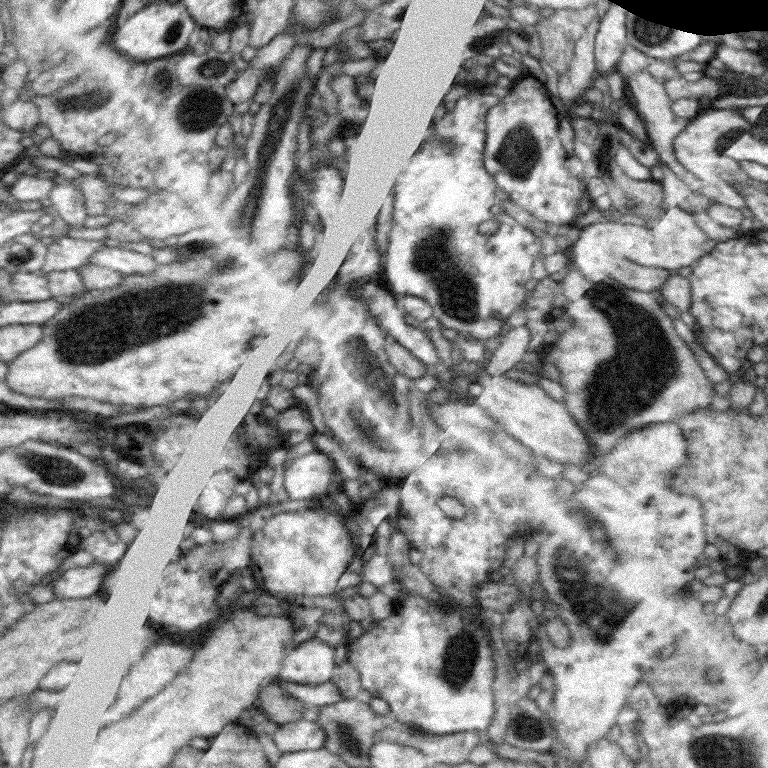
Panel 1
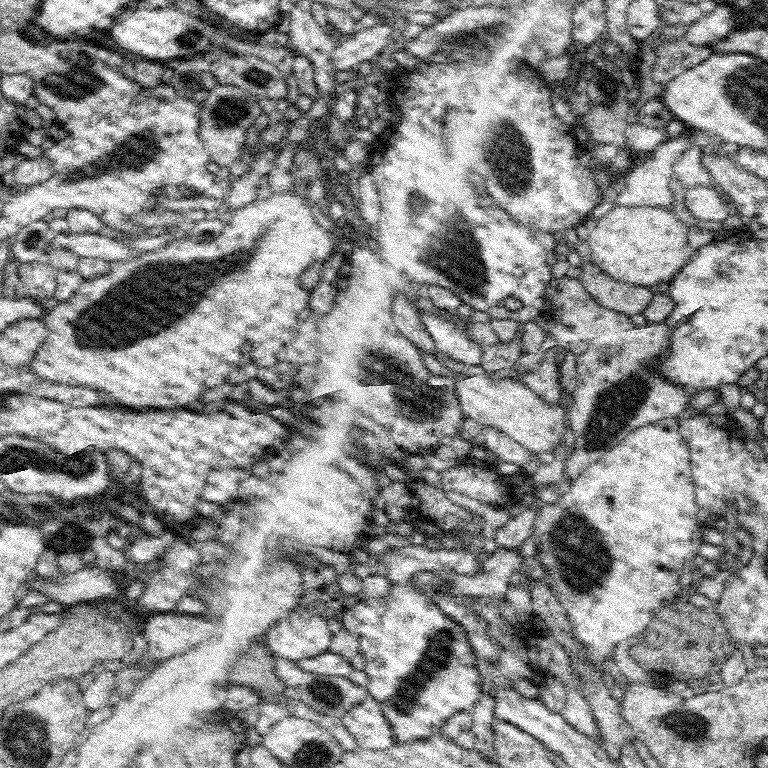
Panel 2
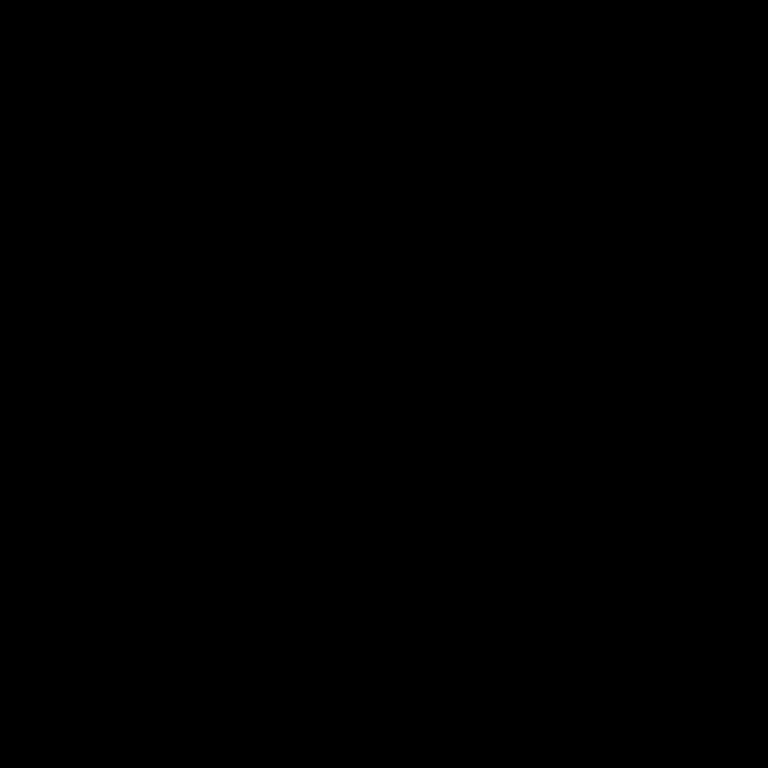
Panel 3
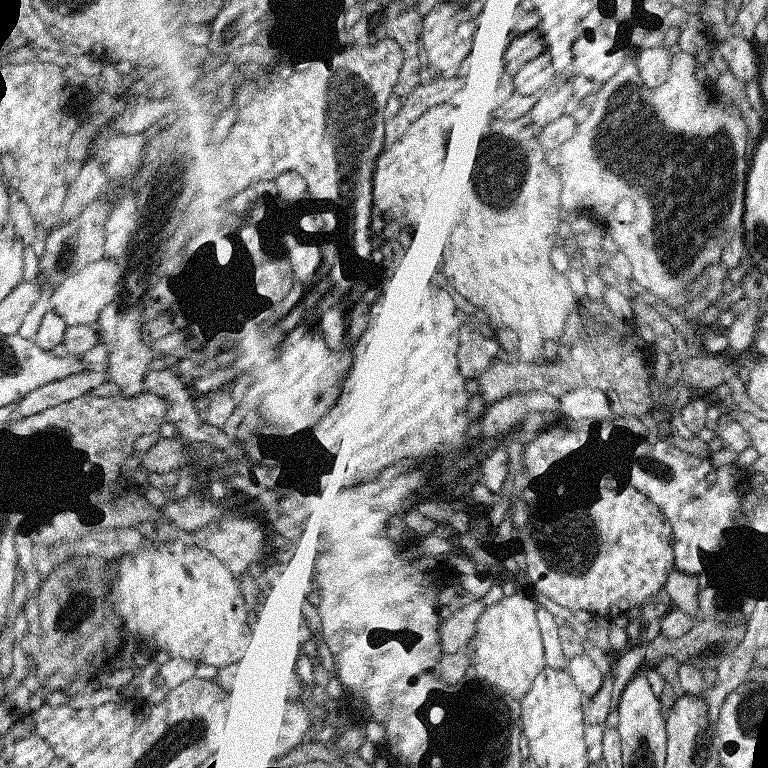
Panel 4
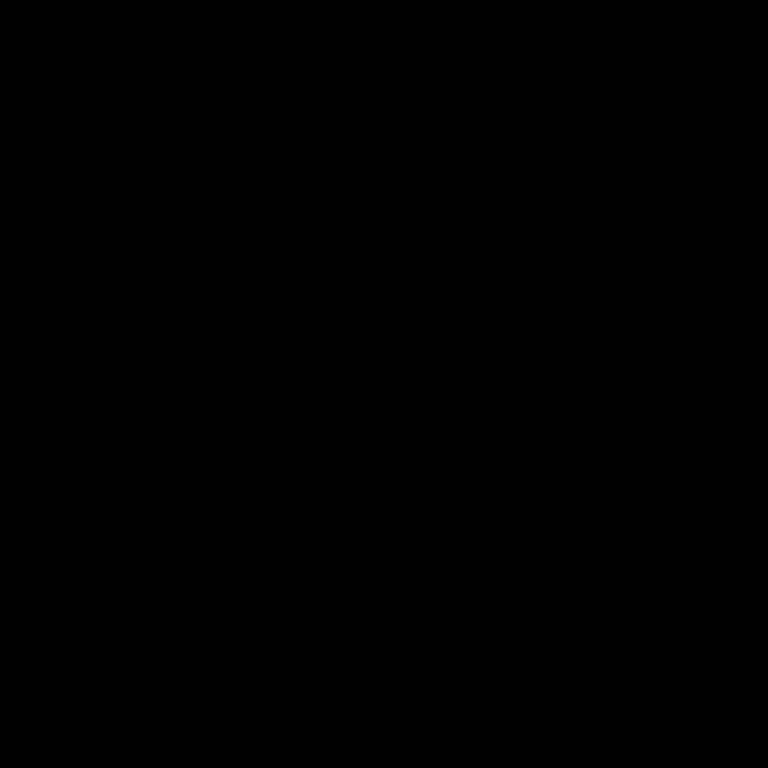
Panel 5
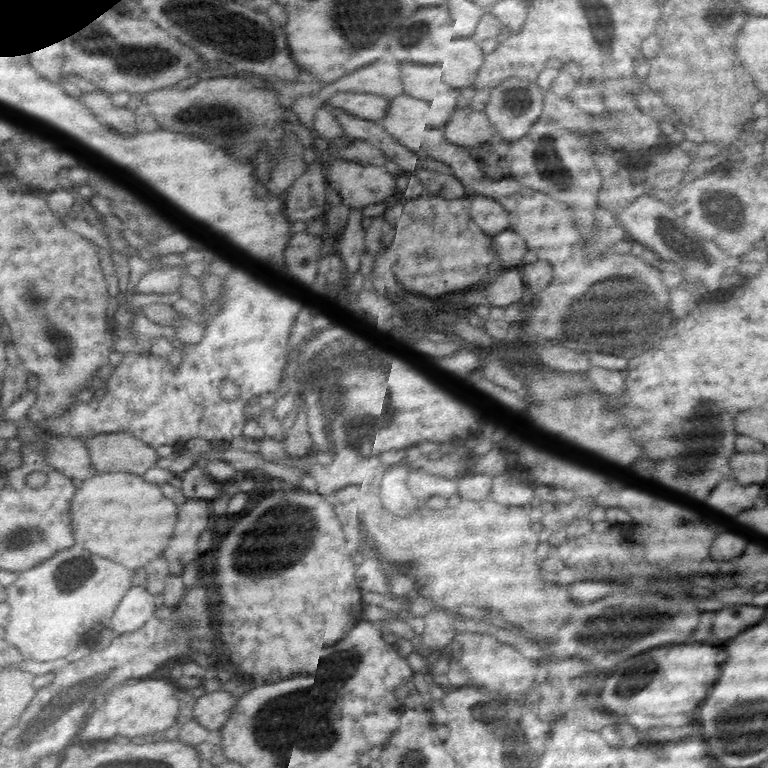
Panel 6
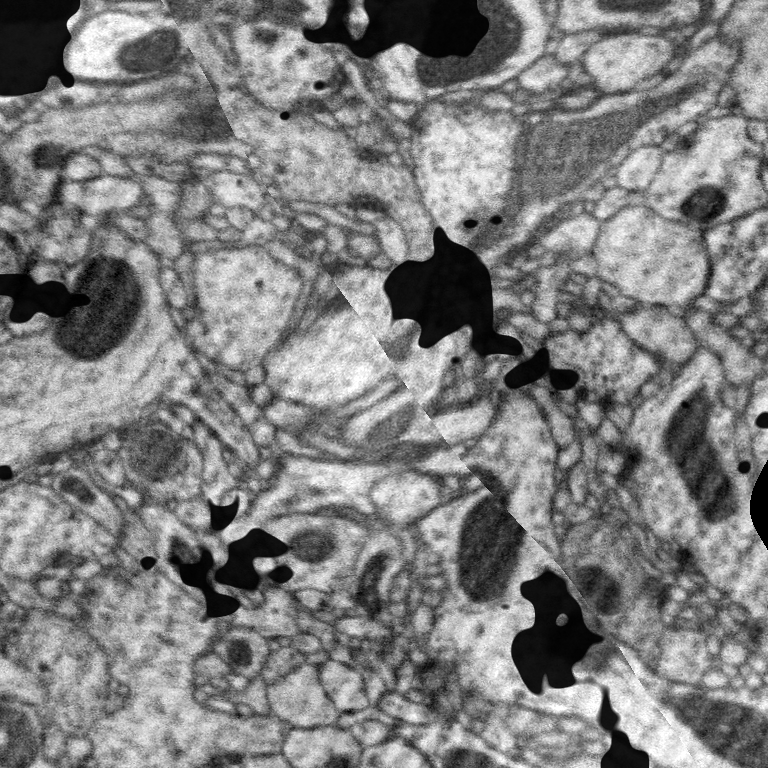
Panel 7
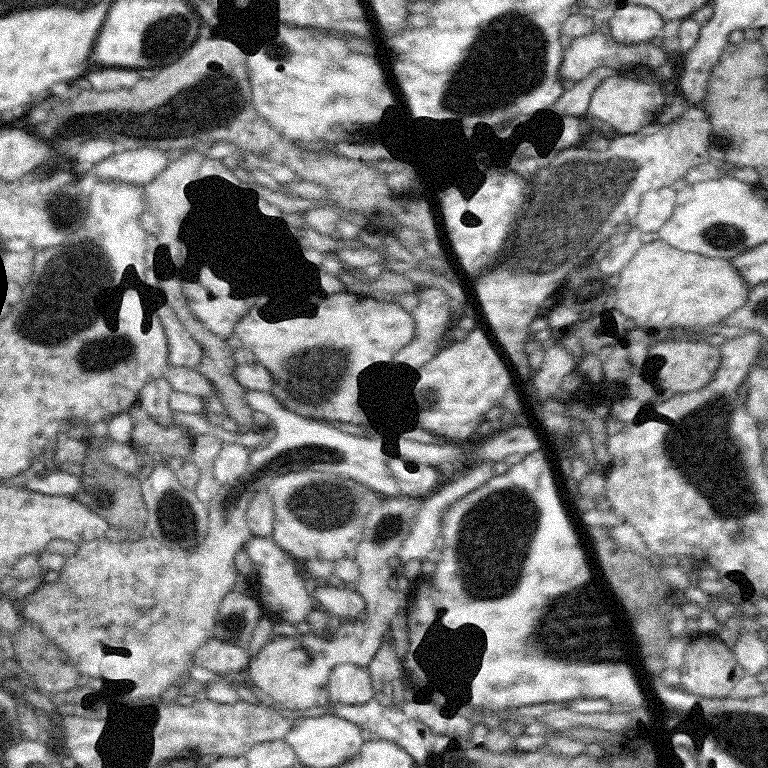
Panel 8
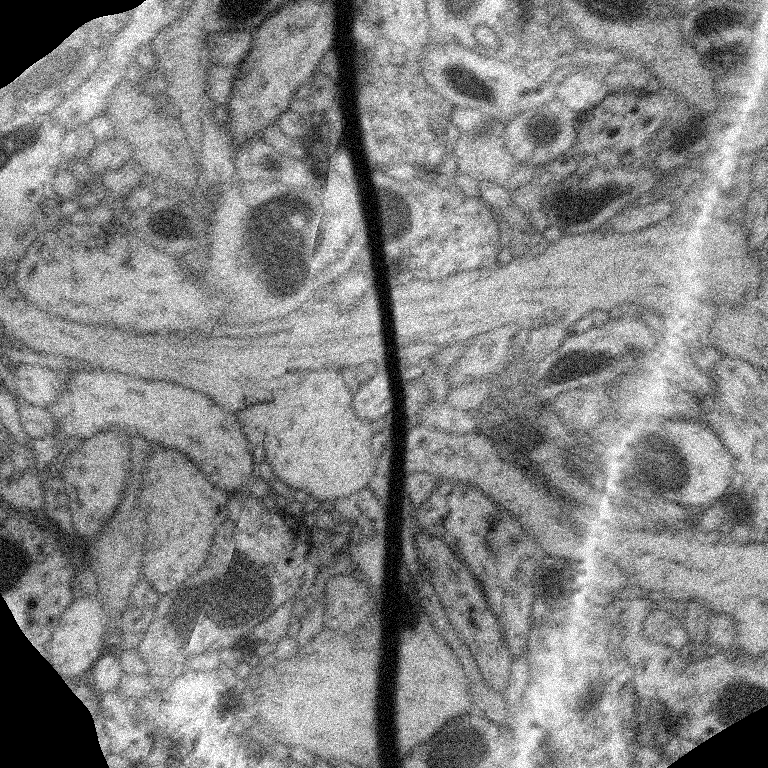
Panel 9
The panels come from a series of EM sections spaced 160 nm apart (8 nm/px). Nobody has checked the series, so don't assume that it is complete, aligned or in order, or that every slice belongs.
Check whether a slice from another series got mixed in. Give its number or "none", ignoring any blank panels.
9

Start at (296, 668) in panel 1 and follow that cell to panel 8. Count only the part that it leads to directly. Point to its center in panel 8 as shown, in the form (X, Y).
(347, 684)

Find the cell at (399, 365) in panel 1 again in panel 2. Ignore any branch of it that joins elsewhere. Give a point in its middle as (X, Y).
(405, 315)

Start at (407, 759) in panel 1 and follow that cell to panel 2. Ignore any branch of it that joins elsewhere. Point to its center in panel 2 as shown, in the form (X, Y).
(367, 723)

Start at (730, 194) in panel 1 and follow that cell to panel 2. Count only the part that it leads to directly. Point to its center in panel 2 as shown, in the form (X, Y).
(689, 169)

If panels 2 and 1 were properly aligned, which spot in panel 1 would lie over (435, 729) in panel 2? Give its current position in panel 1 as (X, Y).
(449, 758)

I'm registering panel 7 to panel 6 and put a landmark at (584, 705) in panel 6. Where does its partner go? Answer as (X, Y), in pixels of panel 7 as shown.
(194, 4)

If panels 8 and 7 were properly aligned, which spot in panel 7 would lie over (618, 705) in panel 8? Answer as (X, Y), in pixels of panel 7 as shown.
(585, 728)

